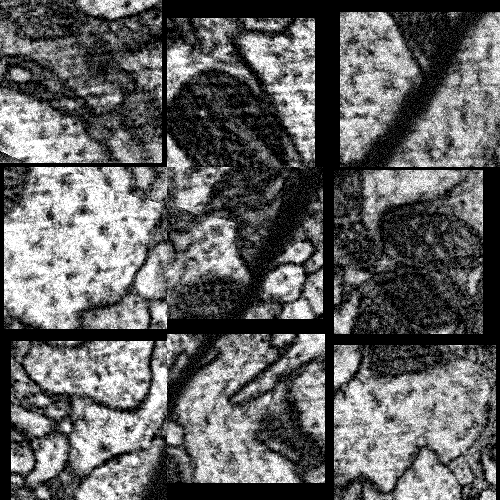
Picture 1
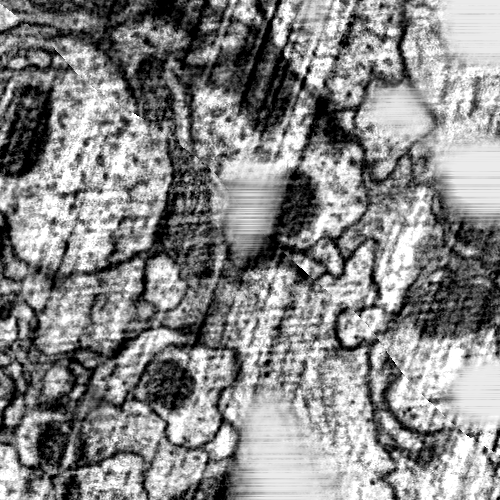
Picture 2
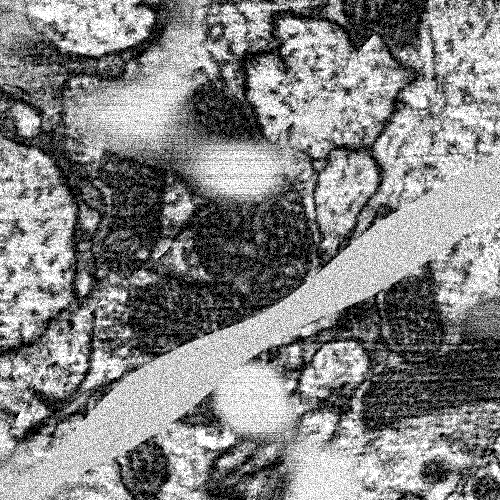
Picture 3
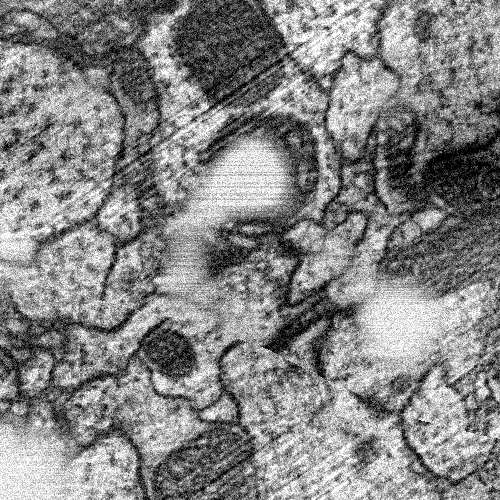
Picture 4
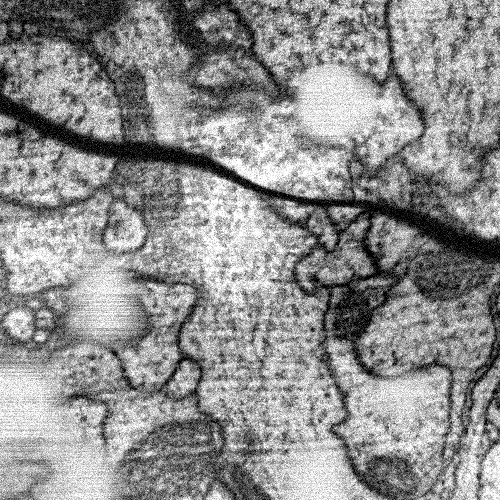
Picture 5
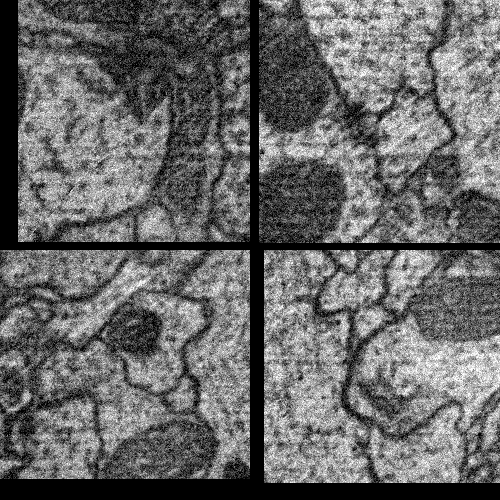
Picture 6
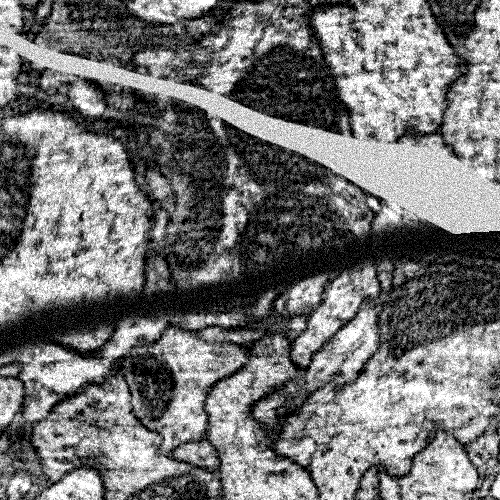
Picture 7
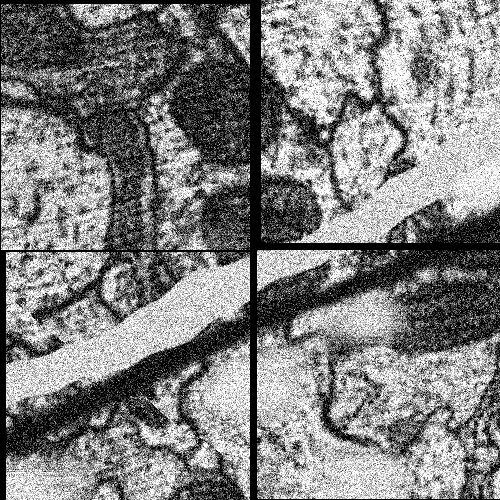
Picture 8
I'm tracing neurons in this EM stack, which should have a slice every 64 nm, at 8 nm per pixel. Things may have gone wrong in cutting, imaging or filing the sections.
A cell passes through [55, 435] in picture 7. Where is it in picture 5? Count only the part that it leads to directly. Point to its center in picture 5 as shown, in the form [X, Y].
[155, 451]

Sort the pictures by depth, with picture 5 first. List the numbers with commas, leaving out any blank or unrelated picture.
5, 2, 6, 8, 4, 1, 7, 3

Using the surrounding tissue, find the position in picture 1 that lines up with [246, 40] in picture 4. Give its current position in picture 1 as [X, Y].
[244, 124]

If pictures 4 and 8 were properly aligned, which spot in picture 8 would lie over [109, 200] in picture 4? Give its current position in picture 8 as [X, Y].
[109, 269]

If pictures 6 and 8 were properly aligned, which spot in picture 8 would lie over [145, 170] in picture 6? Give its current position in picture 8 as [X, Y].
[93, 236]

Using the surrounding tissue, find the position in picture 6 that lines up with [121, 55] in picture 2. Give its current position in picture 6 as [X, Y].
[130, 64]

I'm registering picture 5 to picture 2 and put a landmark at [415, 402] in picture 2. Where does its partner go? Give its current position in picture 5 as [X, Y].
[375, 349]

